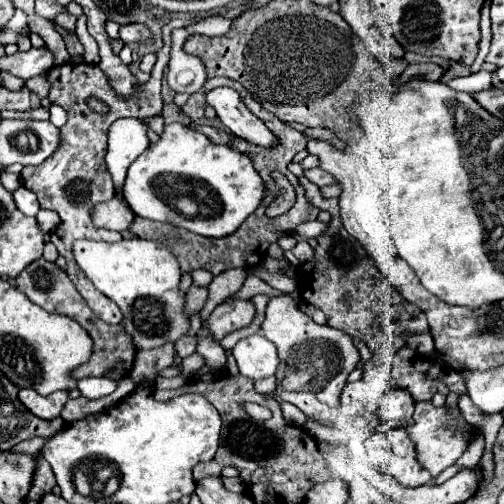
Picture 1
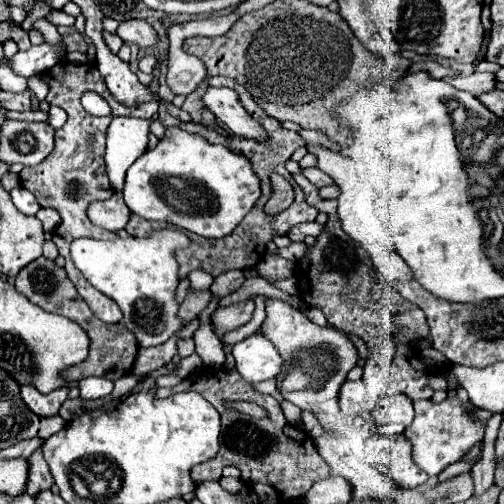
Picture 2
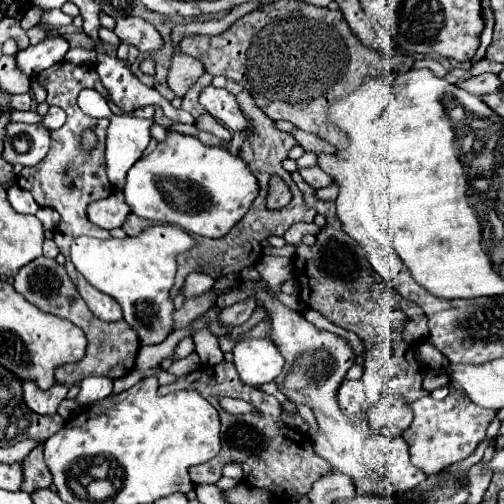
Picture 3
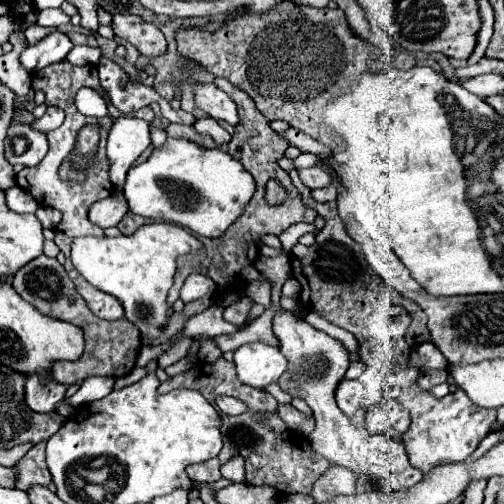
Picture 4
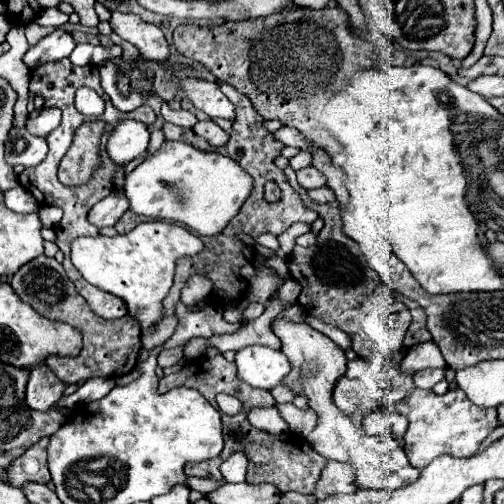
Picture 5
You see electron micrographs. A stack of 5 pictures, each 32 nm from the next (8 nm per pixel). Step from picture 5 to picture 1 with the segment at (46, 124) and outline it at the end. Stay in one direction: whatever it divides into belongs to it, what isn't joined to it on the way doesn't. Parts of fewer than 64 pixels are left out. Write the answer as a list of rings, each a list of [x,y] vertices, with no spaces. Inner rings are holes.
[[[52,104],[52,106],[50,106],[50,122],[52,122],[54,126],[62,128],[62,126],[66,124],[66,110],[64,110],[62,106]]]

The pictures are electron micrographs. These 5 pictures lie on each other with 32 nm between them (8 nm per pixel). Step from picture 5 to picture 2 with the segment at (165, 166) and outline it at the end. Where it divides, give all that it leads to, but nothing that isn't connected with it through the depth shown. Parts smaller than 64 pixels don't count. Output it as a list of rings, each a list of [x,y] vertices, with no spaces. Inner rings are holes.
[[[168,126],[162,140],[128,168],[122,194],[128,208],[146,220],[168,222],[206,238],[224,238],[254,208],[262,190],[250,160],[206,142],[200,134]]]

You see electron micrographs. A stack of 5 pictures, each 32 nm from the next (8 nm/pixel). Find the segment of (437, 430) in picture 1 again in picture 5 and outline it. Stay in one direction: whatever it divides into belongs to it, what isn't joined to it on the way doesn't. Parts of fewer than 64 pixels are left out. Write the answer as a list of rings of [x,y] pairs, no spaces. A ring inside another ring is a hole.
[[[456,388],[446,392],[444,396],[436,396],[434,392],[414,390],[406,404],[398,404],[398,410],[408,418],[408,430],[404,434],[404,446],[406,456],[414,468],[428,466],[438,456],[452,456],[452,458],[464,458],[472,456],[480,442],[498,428],[498,416],[496,408],[480,408],[472,404],[466,394]]]

